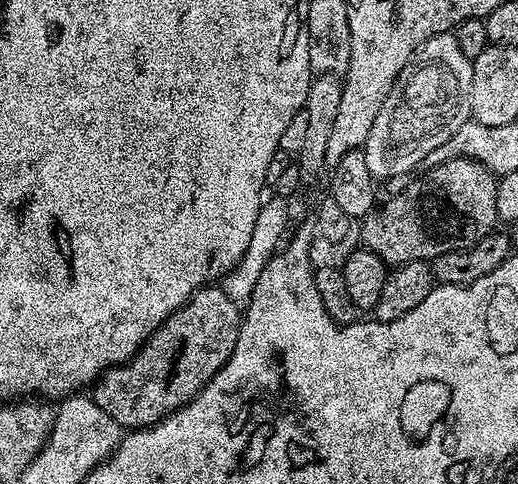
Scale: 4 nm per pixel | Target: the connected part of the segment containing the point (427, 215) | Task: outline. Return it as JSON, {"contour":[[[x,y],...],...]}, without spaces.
{"contour":[[[460,157],[447,163],[439,163],[439,167],[424,170],[420,175],[422,177],[414,176],[402,193],[393,193],[390,201],[385,201],[382,205],[380,202],[368,215],[360,218],[360,244],[366,249],[375,251],[375,255],[384,259],[386,266],[396,267],[412,261],[432,262],[434,257],[447,251],[466,249],[479,243],[498,228],[499,222],[495,211],[498,178],[486,165]]]}

